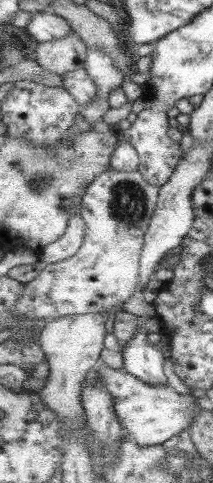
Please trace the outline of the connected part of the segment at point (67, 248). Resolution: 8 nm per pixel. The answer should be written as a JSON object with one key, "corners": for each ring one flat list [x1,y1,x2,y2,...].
{"corners":[[82,197,75,200,72,217,68,230,55,243,49,244,44,250,40,259,47,264,56,264,68,258,76,256,85,241,86,223,83,219]]}

